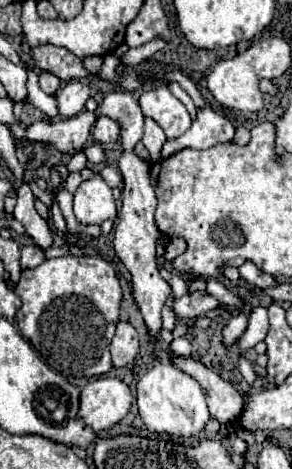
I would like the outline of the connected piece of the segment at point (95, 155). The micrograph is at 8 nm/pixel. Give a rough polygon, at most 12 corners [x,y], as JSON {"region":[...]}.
{"region":[[88,144],[86,156],[90,164],[106,160],[100,144]]}

